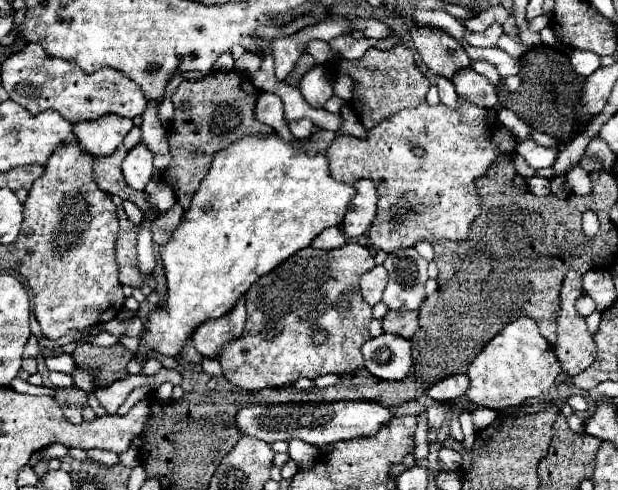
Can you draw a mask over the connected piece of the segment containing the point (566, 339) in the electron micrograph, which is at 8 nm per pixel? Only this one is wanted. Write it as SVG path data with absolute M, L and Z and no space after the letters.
M569 271L565 275L565 281L563 281L563 289L561 289L561 311L559 311L559 317L557 317L557 345L555 345L555 355L561 363L561 369L567 373L567 375L579 375L583 369L587 369L593 361L595 361L595 343L593 343L593 337L589 335L587 331L587 325L585 325L585 319L577 313L575 309L575 301L583 295L583 287L581 287L581 275L575 273L575 271Z

